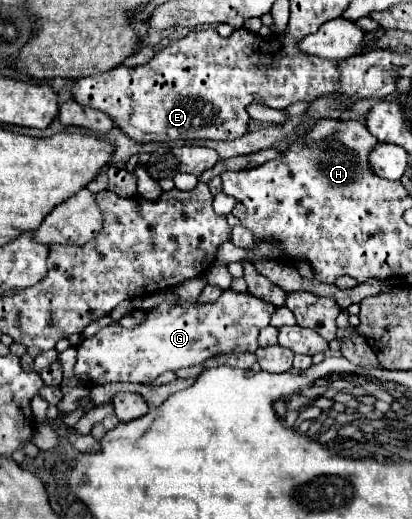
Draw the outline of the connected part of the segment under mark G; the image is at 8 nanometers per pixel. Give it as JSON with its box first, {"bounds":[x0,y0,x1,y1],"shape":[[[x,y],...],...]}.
{"bounds":[75,292,275,384],"shape":[[[223,292],[213,304],[167,304],[147,312],[147,318],[137,328],[121,328],[111,324],[101,328],[95,336],[85,338],[77,346],[75,376],[85,384],[133,382],[151,384],[163,372],[189,368],[205,362],[217,354],[255,352],[259,330],[269,326],[275,306],[251,294]]]}

